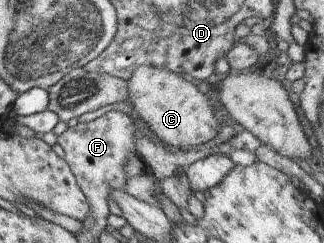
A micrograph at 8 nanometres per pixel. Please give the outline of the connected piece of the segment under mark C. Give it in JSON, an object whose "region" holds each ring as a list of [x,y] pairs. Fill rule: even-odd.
{"region":[[[137,66],[126,81],[127,98],[139,118],[165,144],[186,149],[213,138],[220,123],[212,113],[208,96],[202,94],[193,80],[186,80],[166,69]]]}

